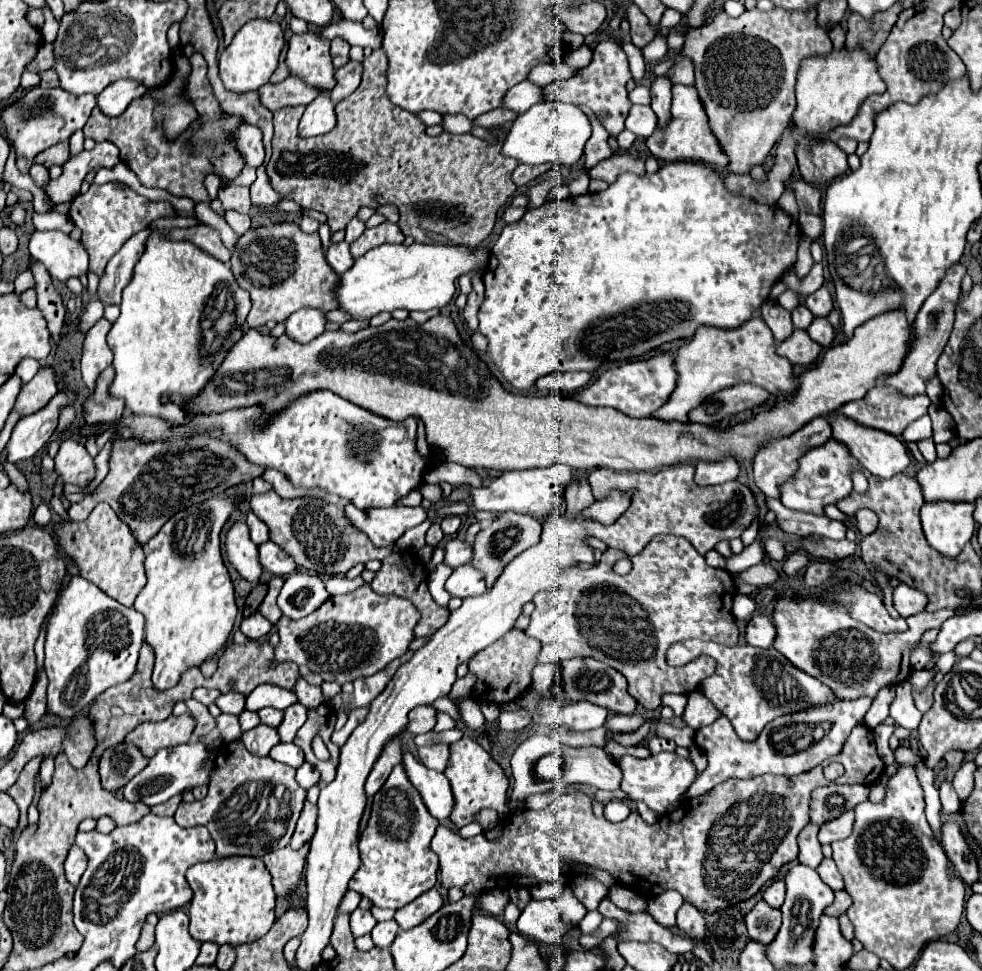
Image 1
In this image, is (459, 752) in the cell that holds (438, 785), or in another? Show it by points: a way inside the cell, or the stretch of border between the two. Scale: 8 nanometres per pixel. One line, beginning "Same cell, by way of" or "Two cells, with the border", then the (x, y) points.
Two cells, with the border (444, 773), (446, 775), (446, 778), (448, 778), (448, 780), (450, 781), (455, 800), (454, 809), (452, 815), (450, 816), (449, 822)

